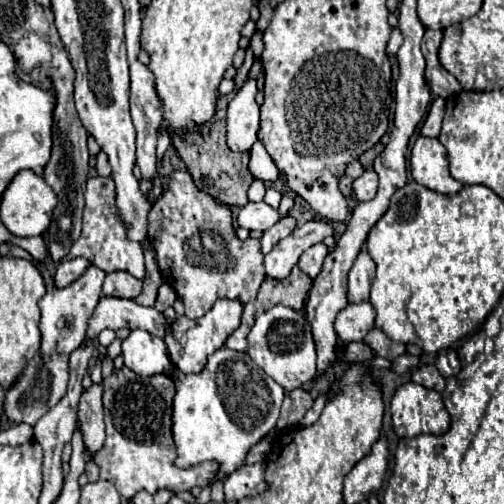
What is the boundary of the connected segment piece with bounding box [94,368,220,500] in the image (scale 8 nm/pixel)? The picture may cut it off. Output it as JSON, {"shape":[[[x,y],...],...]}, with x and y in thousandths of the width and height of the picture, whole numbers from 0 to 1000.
{"shape":[[[242,730],[238,738],[226,738],[222,746],[206,750],[206,829],[210,829],[210,877],[202,893],[190,897],[187,917],[198,929],[198,948],[222,956],[242,988],[262,992],[278,972],[290,972],[298,980],[310,980],[313,972],[337,972],[345,980],[369,976],[385,964],[409,968],[421,960],[425,944],[433,940],[429,917],[401,917],[377,929],[353,929],[345,921],[349,913],[349,889],[341,869],[341,790],[349,782],[349,762],[329,742],[306,742],[306,746],[274,746],[254,730]]]}

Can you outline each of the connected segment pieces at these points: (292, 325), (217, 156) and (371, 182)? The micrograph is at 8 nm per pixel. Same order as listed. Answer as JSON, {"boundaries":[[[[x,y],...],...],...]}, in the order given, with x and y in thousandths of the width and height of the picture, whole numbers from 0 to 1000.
{"boundaries":[[[[556,603],[508,631],[508,643],[492,663],[492,706],[567,778],[615,762],[627,746],[627,690],[615,639],[599,619]]],[[[492,95],[484,127],[472,135],[472,147],[464,151],[468,179],[448,190],[437,190],[437,202],[429,206],[429,234],[421,234],[421,250],[413,250],[413,258],[405,258],[405,274],[381,274],[381,282],[345,282],[345,294],[349,294],[353,310],[365,317],[373,341],[381,345],[385,365],[448,409],[488,409],[492,405],[488,381],[492,381],[496,365],[504,361],[504,349],[492,337],[496,310],[492,306],[460,306],[460,298],[452,298],[452,286],[448,286],[448,214],[452,214],[456,198],[468,190],[468,183],[492,159],[500,127],[504,127],[504,107]]],[[[726,337],[714,353],[702,357],[702,385],[710,401],[738,397],[746,389],[746,373],[750,373],[750,353],[742,337]]]]}

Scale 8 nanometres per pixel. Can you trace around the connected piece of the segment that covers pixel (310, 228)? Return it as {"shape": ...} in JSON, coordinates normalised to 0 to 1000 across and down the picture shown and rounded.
{"shape":[[[619,437],[607,440],[603,448],[587,452],[571,472],[556,476],[540,500],[524,508],[524,532],[528,532],[528,552],[540,556],[563,556],[571,552],[575,536],[591,524],[591,512],[599,500],[631,480],[639,480],[647,468],[659,464],[659,448],[643,437]]]}

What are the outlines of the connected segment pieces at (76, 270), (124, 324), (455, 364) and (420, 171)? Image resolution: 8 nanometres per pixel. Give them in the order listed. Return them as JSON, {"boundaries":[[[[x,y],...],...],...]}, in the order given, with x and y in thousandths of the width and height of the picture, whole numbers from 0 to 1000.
{"boundaries":[[[[155,508],[147,516],[123,516],[115,524],[115,536],[107,544],[107,556],[111,556],[111,567],[115,571],[127,571],[135,563],[143,563],[151,552],[159,552],[159,544],[171,540],[171,532],[183,528],[183,520],[167,508]]],[[[198,591],[190,607],[190,623],[183,627],[183,639],[175,647],[175,659],[165,679],[187,673],[206,651],[234,655],[290,655],[310,663],[313,671],[329,671],[337,663],[337,643],[325,635],[325,627],[306,611],[286,611],[270,603],[266,595],[246,591]]],[[[891,692],[889,696],[877,698],[863,720],[871,738],[883,748],[891,750],[905,746],[915,732],[909,702],[903,694]]],[[[829,270],[813,302],[817,353],[873,385],[905,385],[917,365],[905,361],[889,341],[889,306],[869,274]]]]}

